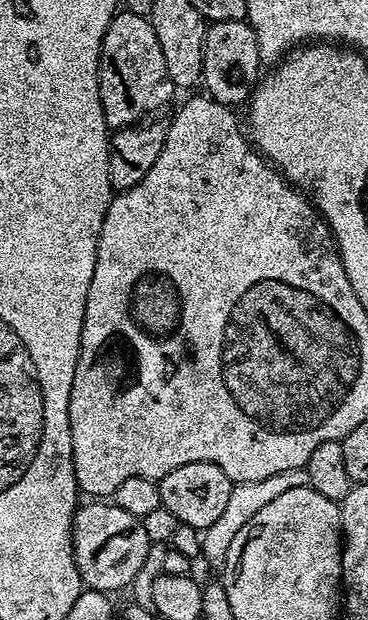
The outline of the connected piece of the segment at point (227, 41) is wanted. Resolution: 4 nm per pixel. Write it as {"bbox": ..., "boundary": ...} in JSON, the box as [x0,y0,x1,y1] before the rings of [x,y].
{"bbox":[201,20,263,107],"boundary":[[[249,20],[207,24],[201,84],[206,85],[205,92],[214,100],[231,107],[245,106],[260,80],[258,68],[263,68],[263,65],[256,31]]]}

